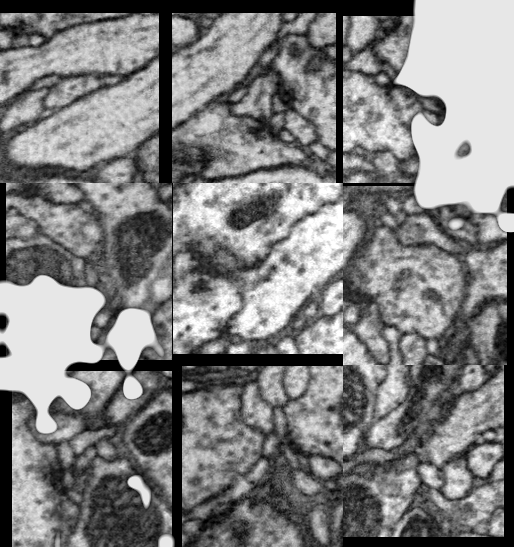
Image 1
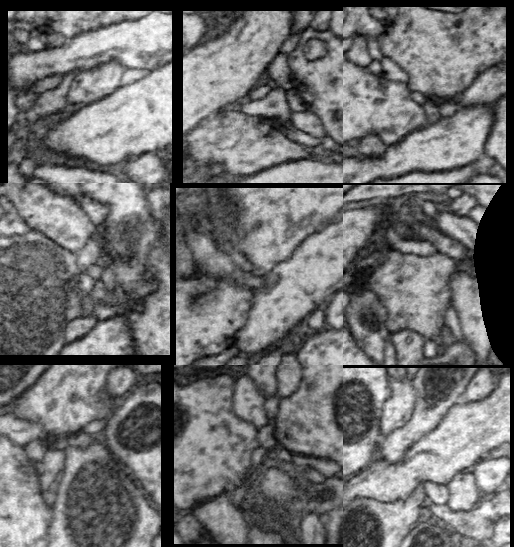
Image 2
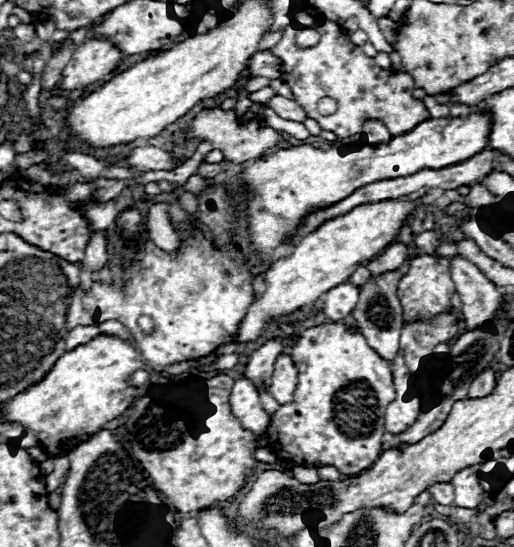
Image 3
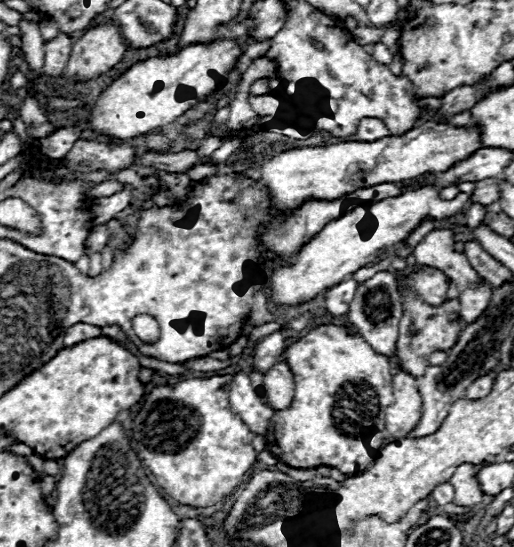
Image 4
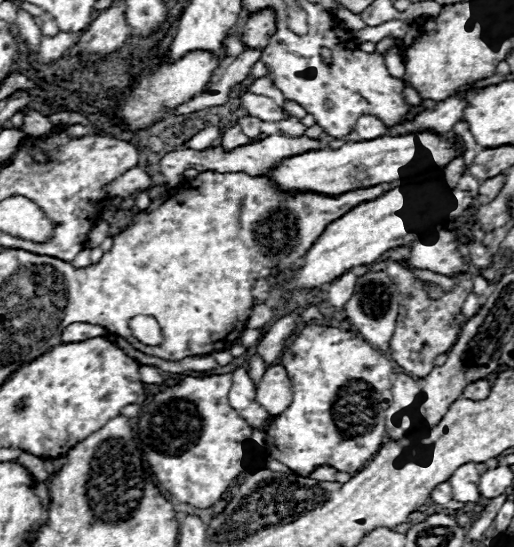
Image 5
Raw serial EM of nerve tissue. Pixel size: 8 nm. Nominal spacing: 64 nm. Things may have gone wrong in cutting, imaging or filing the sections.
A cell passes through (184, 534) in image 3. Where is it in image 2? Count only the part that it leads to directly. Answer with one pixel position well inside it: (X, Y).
(190, 528)

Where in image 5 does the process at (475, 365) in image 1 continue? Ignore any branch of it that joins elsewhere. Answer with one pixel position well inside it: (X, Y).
(480, 390)

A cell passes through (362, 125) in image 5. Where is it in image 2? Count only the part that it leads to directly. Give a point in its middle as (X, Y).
(372, 146)

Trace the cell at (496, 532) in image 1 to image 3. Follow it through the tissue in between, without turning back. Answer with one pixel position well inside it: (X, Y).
(507, 523)

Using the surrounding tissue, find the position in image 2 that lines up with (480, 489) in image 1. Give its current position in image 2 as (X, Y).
(486, 502)

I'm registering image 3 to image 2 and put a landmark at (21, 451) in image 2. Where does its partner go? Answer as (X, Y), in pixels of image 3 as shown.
(32, 451)

